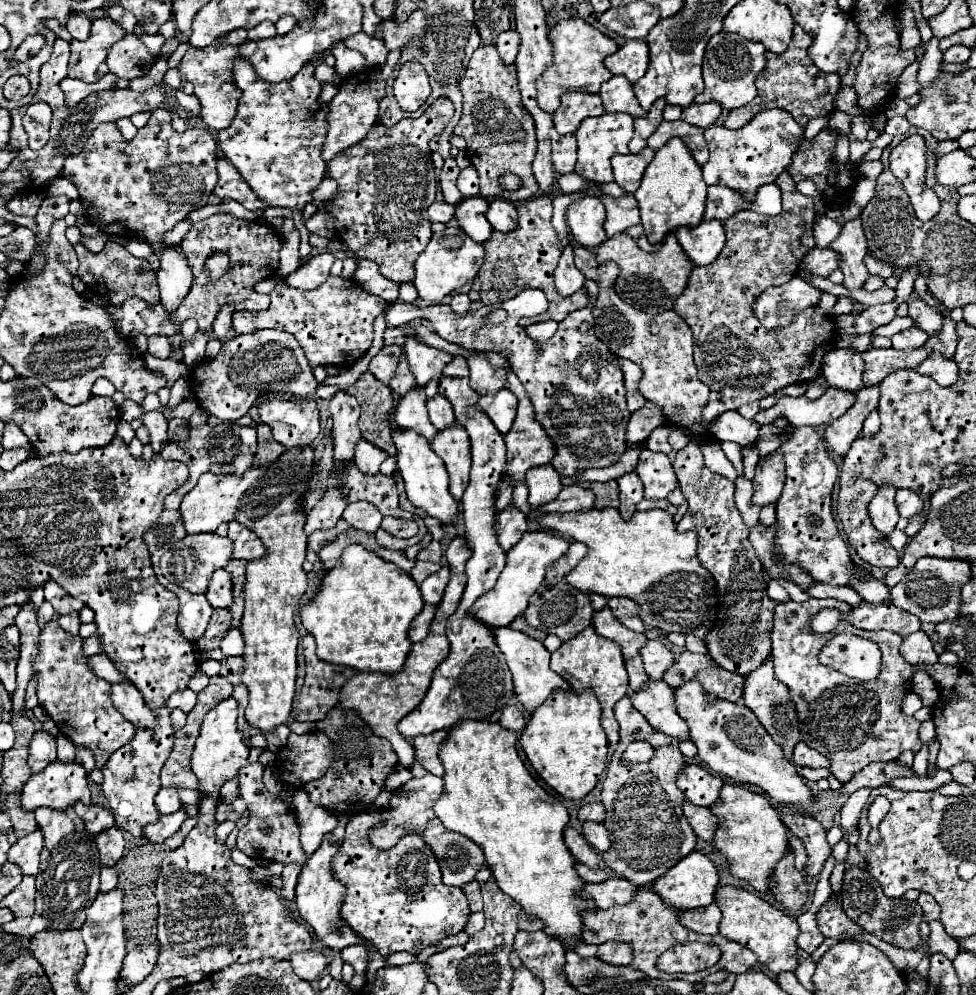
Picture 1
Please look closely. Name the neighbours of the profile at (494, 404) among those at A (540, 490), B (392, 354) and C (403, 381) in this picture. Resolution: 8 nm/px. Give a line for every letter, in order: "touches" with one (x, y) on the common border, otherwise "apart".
A: apart
B: apart
C: apart

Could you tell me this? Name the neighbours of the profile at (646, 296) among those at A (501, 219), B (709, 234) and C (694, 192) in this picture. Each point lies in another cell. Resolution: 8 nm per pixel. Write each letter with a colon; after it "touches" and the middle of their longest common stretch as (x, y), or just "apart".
A: apart
B: touches (683, 249)
C: touches (666, 236)

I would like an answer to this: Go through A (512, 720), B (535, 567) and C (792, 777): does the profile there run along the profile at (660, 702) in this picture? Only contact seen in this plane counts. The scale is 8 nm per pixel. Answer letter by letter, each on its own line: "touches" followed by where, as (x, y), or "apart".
A: apart
B: apart
C: touches (678, 713)

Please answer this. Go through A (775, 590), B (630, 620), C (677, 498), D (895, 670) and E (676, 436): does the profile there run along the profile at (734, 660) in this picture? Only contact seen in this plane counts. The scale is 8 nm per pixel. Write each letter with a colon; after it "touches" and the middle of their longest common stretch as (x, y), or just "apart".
A: touches (768, 594)
B: apart
C: touches (686, 503)
D: touches (772, 630)
E: touches (685, 445)

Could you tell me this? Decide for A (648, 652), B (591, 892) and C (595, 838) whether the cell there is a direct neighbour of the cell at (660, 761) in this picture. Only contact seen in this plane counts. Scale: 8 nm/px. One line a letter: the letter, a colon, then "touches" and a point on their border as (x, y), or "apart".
A: apart
B: touches (624, 879)
C: touches (608, 837)

